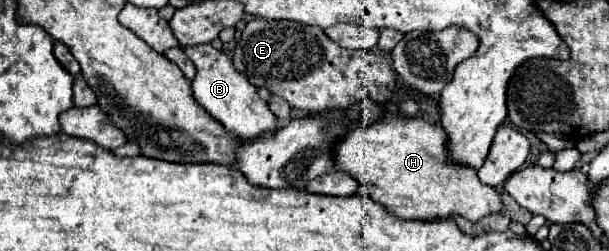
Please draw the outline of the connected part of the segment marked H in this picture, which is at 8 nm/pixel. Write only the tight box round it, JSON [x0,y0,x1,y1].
[333,116,503,222]

